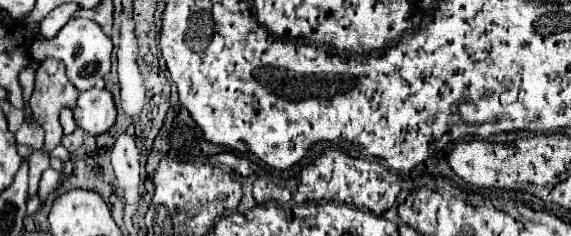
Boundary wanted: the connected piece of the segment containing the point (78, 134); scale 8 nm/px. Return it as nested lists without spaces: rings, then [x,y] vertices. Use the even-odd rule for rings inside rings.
[[[76,129],[70,137],[68,137],[68,135],[62,137],[62,145],[64,145],[70,153],[74,153],[74,151],[82,145],[82,141],[84,141],[84,133],[82,133],[82,129]]]

